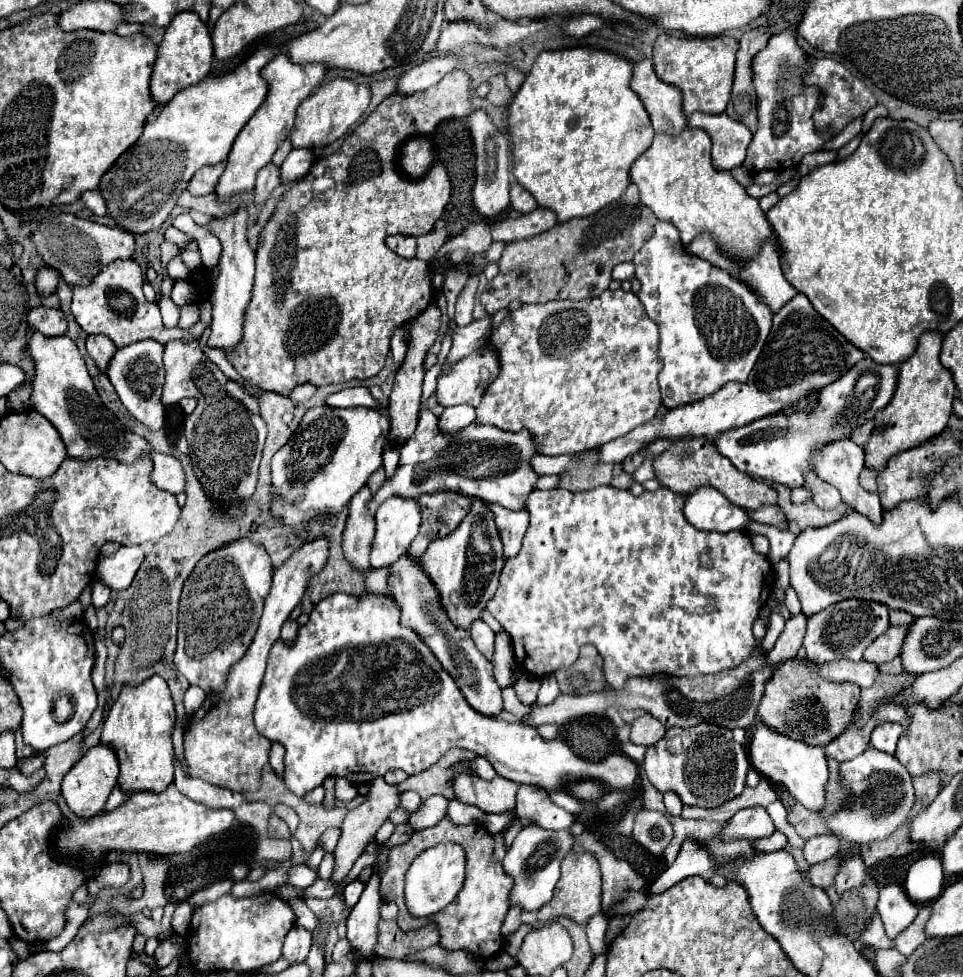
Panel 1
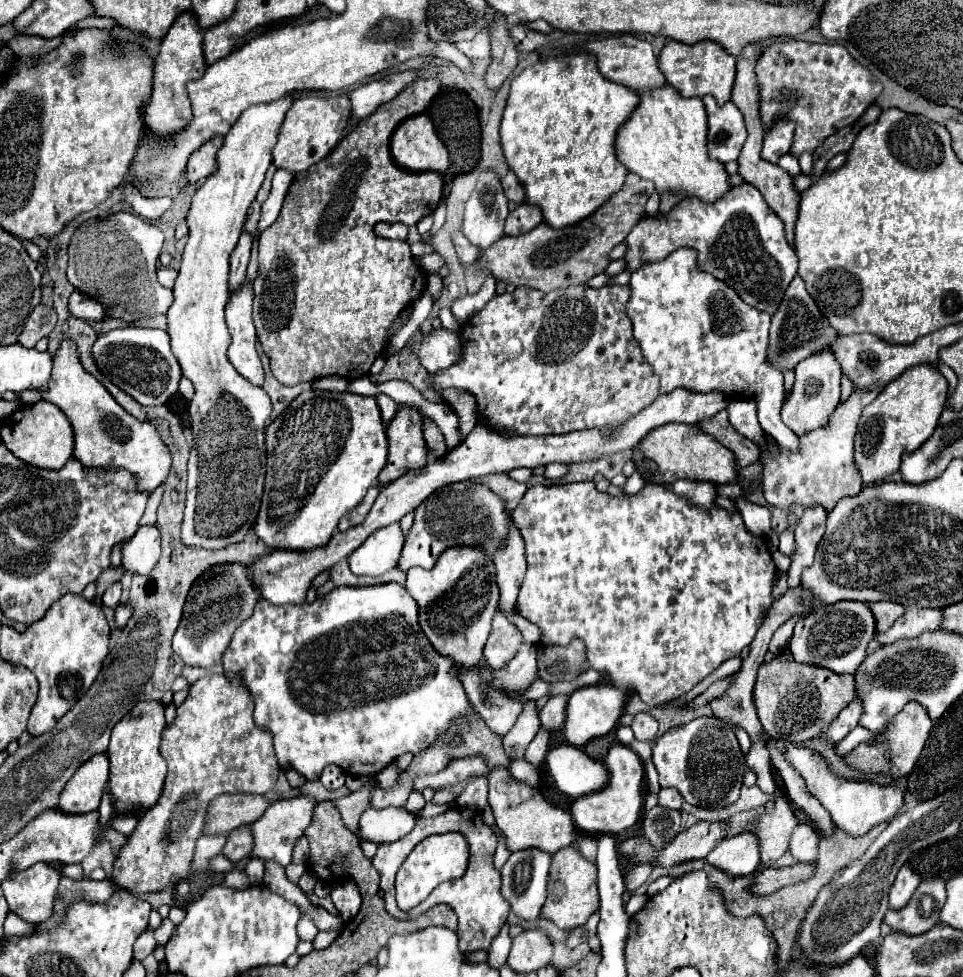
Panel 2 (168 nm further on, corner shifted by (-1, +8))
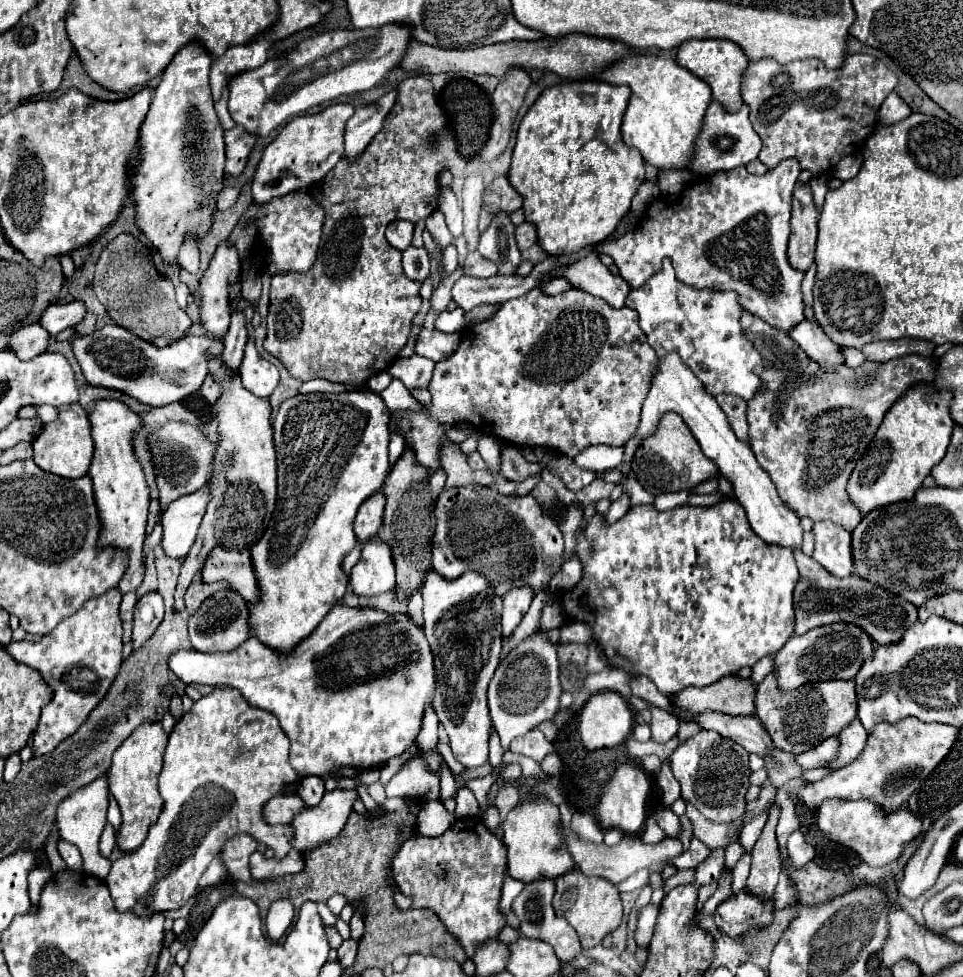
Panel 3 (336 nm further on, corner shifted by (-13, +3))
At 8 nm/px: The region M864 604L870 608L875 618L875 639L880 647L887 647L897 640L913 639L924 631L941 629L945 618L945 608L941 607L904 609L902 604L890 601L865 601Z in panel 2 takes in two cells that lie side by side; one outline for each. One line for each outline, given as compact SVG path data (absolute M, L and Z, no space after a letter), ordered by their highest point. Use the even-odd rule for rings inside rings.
M865 601L864 604L870 608L875 618L875 635L881 635L883 632L890 630L894 622L897 622L905 609L902 604L890 601Z
M908 608L905 609L904 615L894 622L890 630L875 635L875 639L880 647L887 647L897 640L913 639L924 631L941 629L944 618L945 608Z

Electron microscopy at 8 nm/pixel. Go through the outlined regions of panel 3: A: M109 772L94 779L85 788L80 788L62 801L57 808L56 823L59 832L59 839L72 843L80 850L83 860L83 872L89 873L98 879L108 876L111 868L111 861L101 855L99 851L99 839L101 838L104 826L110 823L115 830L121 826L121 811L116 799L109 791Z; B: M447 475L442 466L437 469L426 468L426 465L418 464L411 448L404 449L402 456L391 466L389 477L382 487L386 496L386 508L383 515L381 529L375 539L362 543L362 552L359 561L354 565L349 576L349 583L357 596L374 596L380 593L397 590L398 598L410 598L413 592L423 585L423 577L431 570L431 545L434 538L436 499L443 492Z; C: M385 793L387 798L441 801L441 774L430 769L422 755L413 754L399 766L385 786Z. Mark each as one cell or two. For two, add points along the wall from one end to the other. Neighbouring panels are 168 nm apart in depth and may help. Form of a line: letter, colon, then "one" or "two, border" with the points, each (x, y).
A: two, border (110, 793), (107, 798), (108, 804), (105, 812), (107, 821)
B: two, border (376, 537), (385, 541), (391, 549), (395, 564), (395, 588)
C: one

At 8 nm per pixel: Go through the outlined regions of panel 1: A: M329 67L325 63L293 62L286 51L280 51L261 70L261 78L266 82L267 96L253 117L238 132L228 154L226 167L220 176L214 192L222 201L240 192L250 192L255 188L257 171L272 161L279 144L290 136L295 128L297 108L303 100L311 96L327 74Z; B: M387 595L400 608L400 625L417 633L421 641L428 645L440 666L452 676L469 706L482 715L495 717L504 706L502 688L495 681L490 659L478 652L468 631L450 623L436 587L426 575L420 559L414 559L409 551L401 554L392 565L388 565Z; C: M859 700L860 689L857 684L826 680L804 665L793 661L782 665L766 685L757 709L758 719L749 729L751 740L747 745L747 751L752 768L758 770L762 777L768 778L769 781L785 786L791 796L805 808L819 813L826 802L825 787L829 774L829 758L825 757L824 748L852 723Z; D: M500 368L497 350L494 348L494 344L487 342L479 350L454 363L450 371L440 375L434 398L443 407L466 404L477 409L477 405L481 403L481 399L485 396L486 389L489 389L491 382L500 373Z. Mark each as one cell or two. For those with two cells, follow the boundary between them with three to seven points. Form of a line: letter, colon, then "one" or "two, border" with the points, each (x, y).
A: one
B: one
C: two, border (758, 719), (774, 730), (804, 741), (808, 745), (824, 747)
D: one

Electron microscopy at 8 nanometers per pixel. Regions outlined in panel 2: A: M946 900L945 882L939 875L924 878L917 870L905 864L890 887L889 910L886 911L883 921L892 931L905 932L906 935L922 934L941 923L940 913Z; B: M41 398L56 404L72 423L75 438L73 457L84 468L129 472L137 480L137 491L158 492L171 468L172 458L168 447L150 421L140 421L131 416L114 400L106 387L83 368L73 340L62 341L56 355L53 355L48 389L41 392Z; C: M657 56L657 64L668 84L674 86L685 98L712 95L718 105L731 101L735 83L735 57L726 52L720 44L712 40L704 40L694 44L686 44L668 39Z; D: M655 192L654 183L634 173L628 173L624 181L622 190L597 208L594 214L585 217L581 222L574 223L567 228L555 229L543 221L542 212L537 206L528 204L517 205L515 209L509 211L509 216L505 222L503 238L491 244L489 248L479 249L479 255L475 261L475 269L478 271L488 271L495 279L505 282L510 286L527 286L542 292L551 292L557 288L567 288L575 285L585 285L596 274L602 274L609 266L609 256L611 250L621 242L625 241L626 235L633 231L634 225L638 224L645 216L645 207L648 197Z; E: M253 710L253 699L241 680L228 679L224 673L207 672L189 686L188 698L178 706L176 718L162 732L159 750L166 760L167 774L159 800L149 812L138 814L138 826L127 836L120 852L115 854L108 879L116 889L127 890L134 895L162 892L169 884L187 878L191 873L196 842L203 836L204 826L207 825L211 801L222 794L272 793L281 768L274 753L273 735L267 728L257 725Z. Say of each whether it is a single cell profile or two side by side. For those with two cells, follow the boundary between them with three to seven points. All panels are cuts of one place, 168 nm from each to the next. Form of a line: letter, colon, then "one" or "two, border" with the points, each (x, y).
A: two, border (924, 878), (915, 888), (904, 906), (896, 909), (889, 908)
B: one
C: one
D: two, border (543, 221), (519, 235), (505, 235)
E: one

